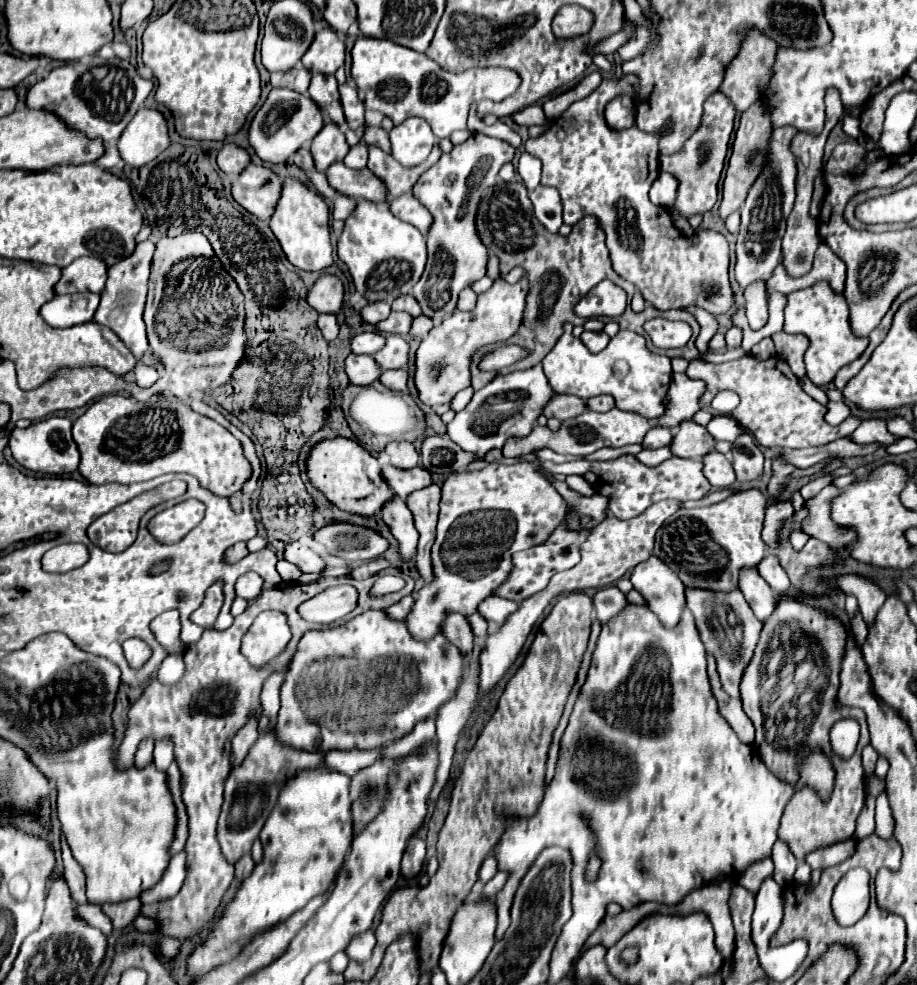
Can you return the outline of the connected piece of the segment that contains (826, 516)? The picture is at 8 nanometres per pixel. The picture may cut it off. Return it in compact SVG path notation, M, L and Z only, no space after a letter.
M826 486L820 494L810 498L808 502L804 502L804 508L808 510L808 514L802 520L802 530L812 538L830 544L832 548L842 548L854 538L854 534L832 524L830 500L834 496L838 496L838 490L834 486Z

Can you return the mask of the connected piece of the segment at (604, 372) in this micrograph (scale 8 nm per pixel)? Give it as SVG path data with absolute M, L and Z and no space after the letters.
M566 330L556 346L546 354L542 366L554 392L568 392L580 396L582 400L598 394L610 394L616 400L616 408L640 414L646 420L656 420L666 412L666 398L672 374L670 358L652 354L646 348L644 338L636 332L620 330L602 352L590 354L580 338L574 338L570 330Z

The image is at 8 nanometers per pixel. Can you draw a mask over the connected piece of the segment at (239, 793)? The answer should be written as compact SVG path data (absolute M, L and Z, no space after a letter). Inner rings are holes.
M272 732L260 734L256 744L250 748L248 758L244 758L242 764L234 768L234 772L228 778L228 784L224 788L224 804L222 804L222 812L218 818L216 838L218 838L224 858L230 864L234 864L246 852L250 852L252 842L258 838L270 810L276 804L280 786L284 784L284 780L288 780L288 776L296 774L298 770L314 768L320 764L322 764L320 752L306 752L306 750L282 746L274 738ZM246 844L248 844L248 848L246 848Z

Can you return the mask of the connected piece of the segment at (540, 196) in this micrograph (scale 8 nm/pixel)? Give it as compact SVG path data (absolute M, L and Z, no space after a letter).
M538 186L530 192L530 200L534 204L536 218L544 224L544 228L548 232L558 232L558 228L562 226L562 204L556 188Z

